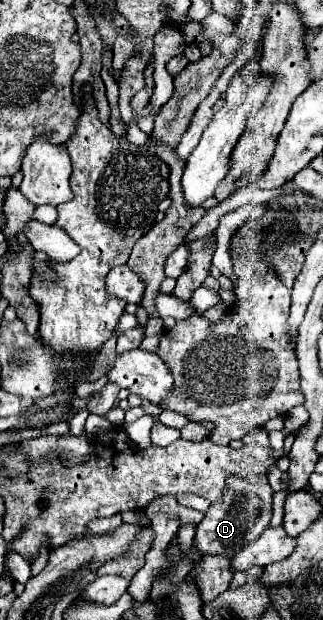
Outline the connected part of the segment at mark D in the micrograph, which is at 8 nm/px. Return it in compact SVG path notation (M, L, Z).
M264 474L260 476L228 476L222 498L216 504L210 504L204 520L196 526L196 548L202 554L238 554L258 540L264 528L270 524L272 516L272 488Z

